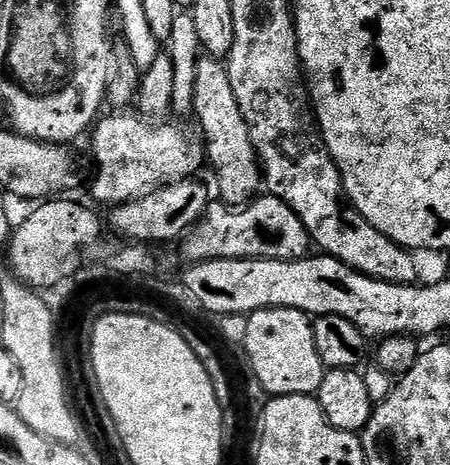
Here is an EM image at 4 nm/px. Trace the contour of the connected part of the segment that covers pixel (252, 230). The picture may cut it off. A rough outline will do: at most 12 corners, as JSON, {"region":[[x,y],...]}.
{"region":[[281,198],[208,203],[188,265],[306,260],[313,241]]}

